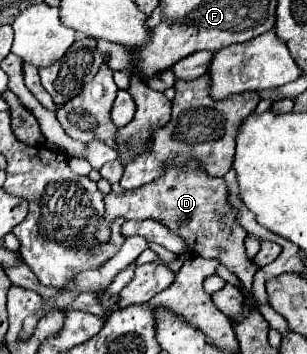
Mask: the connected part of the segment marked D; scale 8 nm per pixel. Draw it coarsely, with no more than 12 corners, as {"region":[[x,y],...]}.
{"region":[[192,162],[122,196],[106,220],[160,220],[252,292],[258,266],[224,178]]}

